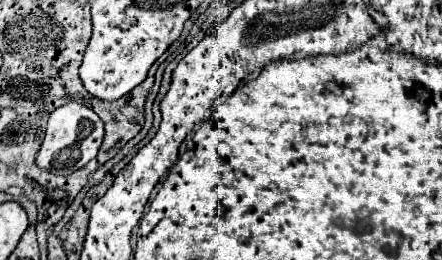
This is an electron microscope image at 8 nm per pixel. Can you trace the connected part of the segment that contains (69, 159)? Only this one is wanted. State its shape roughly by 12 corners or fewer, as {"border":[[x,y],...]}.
{"border":[[69,102],[49,116],[35,164],[73,174],[97,156],[103,120]]}

